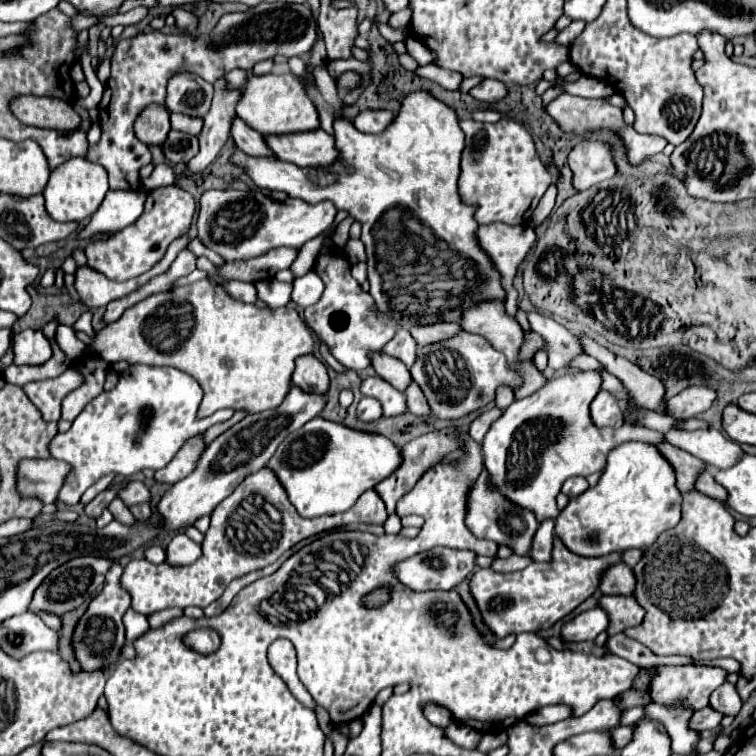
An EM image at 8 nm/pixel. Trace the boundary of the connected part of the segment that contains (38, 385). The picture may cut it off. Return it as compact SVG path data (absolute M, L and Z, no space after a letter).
M69 367L63 374L54 379L41 379L23 385L29 401L41 411L45 421L59 421L59 407L65 393L73 391L83 383L78 371Z

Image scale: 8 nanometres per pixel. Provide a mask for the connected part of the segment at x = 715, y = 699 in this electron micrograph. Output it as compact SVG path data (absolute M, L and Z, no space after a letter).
M723 683L721 687L717 687L711 695L711 703L713 709L721 711L723 715L737 715L741 709L741 699L739 693L735 689L733 683Z

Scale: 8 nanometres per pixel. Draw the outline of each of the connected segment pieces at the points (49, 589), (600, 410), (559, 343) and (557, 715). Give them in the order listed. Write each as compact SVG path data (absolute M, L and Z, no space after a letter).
M75 557L67 563L63 563L61 567L53 569L45 581L37 587L35 595L33 595L33 601L29 605L29 611L31 613L37 613L37 611L45 611L45 613L53 613L53 615L65 615L73 609L77 609L81 603L85 603L87 599L91 599L97 589L105 583L105 573L107 569L111 567L113 561L109 559L103 559L103 557Z
M599 391L591 403L591 419L597 427L615 427L623 423L623 413L613 395L607 391Z
M535 311L529 313L527 317L531 323L531 329L545 339L551 369L563 369L577 355L585 353L579 337L575 333L571 333L567 327L563 327L561 323L557 323L555 319L535 313Z
M549 705L549 707L541 707L541 709L533 711L525 719L533 725L549 725L555 721L563 721L569 715L573 715L573 709L569 705Z

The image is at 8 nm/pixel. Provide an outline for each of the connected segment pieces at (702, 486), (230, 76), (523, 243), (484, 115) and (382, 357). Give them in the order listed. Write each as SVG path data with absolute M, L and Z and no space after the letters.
M703 471L701 477L697 479L697 491L701 491L703 495L707 495L707 497L711 497L711 499L721 501L721 503L725 503L727 495L729 495L729 493L725 491L725 487L721 487L721 485L713 479L713 475L711 475L709 471Z
M233 69L233 71L229 71L229 73L225 75L225 79L229 81L231 87L241 87L241 85L245 85L247 77L249 77L249 73L247 73L245 69Z
M489 223L479 227L477 237L503 277L503 285L507 289L505 309L508 315L515 317L518 292L513 288L513 277L525 255L533 249L537 235L529 225L509 227L505 223Z
M479 109L473 113L473 119L477 121L483 121L483 123L497 123L501 119L501 115L493 109Z
M373 351L369 357L371 357L371 367L375 369L375 373L381 379L389 381L399 391L403 391L409 385L409 381L411 381L409 369L397 357L387 355L385 351Z

